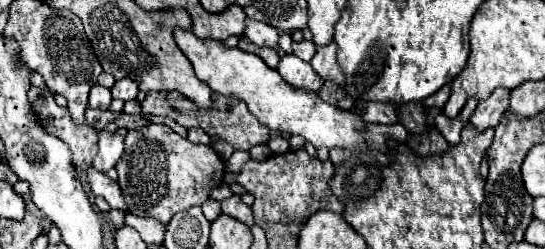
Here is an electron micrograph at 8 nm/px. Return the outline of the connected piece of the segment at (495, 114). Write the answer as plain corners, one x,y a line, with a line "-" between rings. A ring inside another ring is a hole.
495,88
495,92
487,98
481,100
471,116
471,122
475,124
475,128
481,132
489,126
497,126
503,112
509,108
509,96
511,90
509,88

